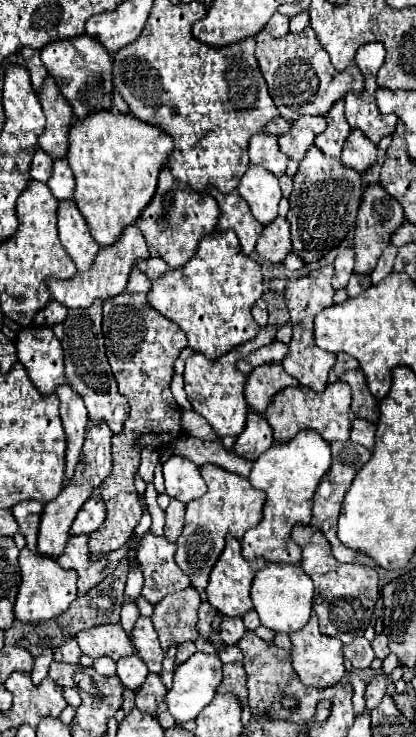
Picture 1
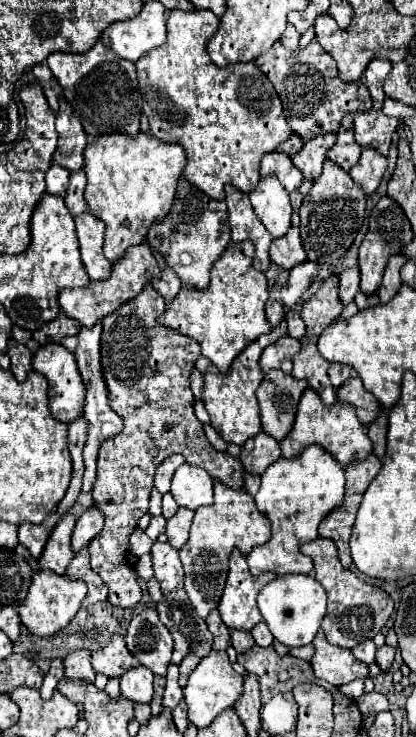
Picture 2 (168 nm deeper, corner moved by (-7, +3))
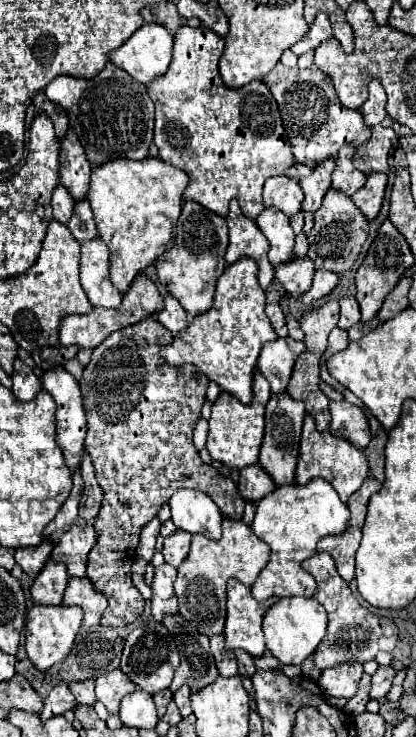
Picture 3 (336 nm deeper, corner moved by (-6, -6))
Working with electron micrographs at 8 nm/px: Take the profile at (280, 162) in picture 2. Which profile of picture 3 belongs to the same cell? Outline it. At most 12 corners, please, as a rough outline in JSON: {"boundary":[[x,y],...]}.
{"boundary":[[268,177],[264,205],[288,217],[300,211],[304,193],[298,179]]}

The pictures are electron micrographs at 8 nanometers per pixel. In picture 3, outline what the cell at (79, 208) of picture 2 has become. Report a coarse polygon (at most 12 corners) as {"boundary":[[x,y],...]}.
{"boundary":[[76,201],[68,229],[80,243],[96,237],[92,209]]}

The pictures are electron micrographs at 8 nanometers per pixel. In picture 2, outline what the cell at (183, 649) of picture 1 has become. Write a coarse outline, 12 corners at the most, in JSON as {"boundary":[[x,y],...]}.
{"boundary":[[189,654],[179,666],[179,686],[187,686],[191,670],[199,664],[195,654]]}

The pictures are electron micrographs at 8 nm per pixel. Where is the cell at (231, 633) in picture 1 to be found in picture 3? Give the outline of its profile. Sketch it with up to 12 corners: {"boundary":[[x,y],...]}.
{"boundary":[[238,649],[238,673],[252,677],[256,671],[250,653]]}

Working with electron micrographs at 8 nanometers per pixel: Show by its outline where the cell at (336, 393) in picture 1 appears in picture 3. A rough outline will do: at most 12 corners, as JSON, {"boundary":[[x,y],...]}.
{"boundary":[[304,419],[296,483],[324,477],[346,503],[368,477],[364,451]]}

